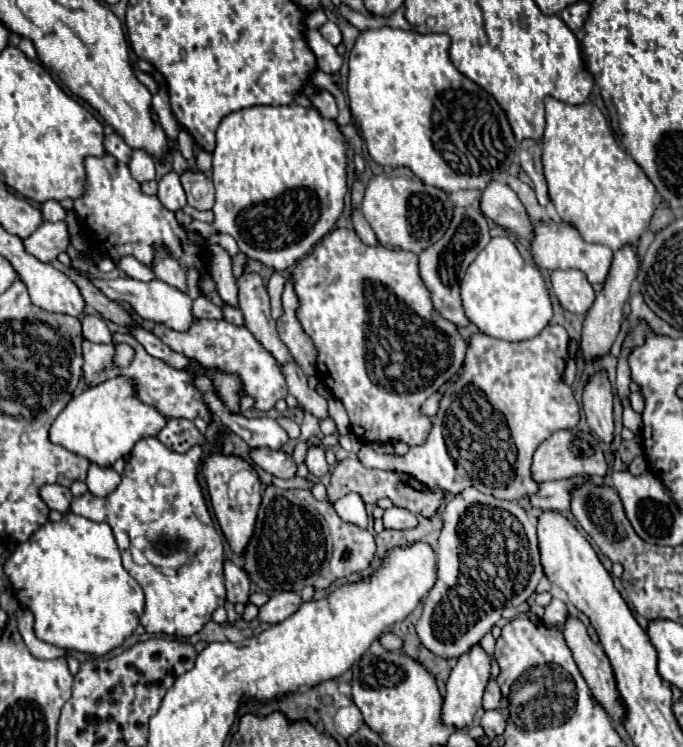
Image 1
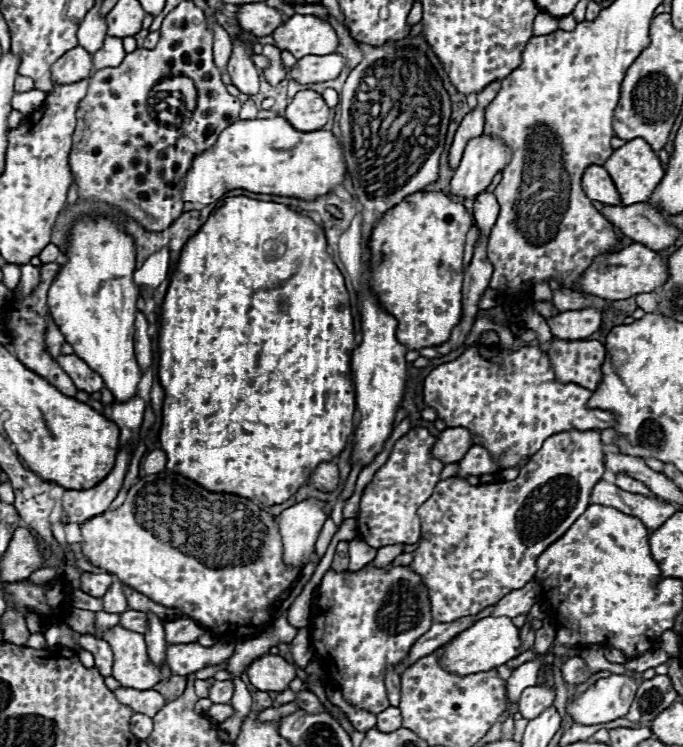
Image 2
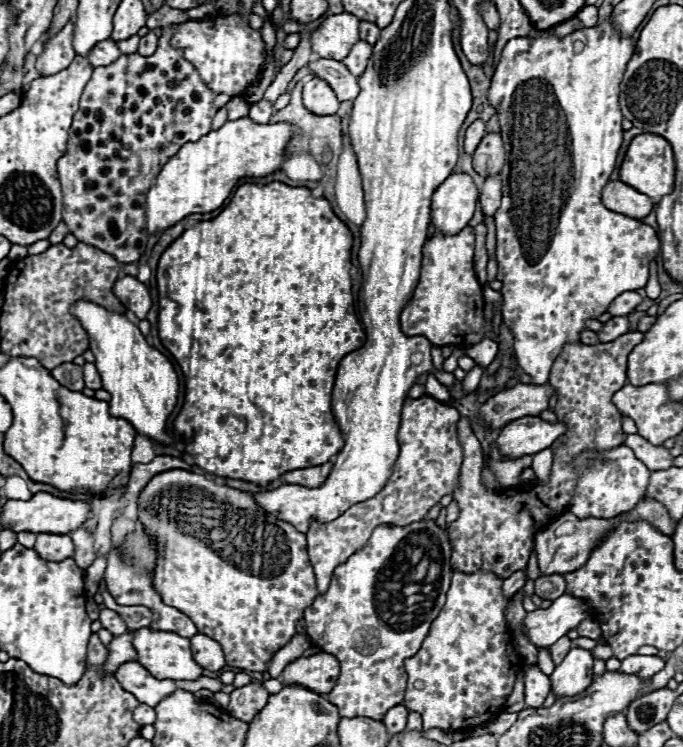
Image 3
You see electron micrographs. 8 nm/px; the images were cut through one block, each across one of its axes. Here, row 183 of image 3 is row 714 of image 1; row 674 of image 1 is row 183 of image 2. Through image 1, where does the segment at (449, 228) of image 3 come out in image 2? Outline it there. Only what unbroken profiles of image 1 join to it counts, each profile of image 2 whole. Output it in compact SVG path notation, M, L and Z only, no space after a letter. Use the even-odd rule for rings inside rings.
M486 134L468 142L460 166L450 180L450 194L460 198L476 198L488 188L498 170L510 160L508 148Z

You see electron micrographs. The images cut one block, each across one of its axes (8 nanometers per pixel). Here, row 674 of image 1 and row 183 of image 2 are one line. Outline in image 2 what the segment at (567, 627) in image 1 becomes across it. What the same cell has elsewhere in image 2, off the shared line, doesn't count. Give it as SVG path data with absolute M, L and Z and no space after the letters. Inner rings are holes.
M590 166L586 168L582 176L582 188L590 200L608 204L608 206L620 206L620 194L610 178L610 174L602 166Z

